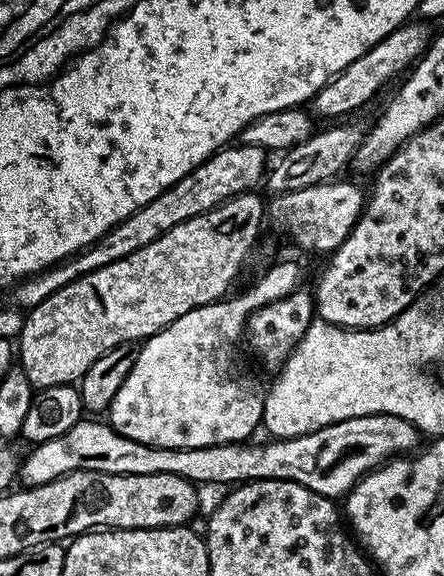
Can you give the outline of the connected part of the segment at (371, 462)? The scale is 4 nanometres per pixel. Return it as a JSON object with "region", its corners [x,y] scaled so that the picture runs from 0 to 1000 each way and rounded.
{"region":[[[840,719],[838,722],[802,722],[793,729],[766,729],[757,736],[739,736],[712,750],[678,753],[664,760],[619,760],[597,764],[583,774],[563,774],[541,767],[509,767],[502,774],[462,774],[459,778],[360,778],[315,771],[315,764],[288,764],[270,750],[257,747],[245,731],[200,733],[187,729],[162,736],[153,750],[124,757],[117,764],[99,764],[74,776],[68,790],[47,797],[41,811],[41,830],[52,845],[108,840],[146,823],[173,816],[198,819],[234,819],[236,823],[304,823],[306,826],[342,826],[345,823],[387,823],[419,830],[423,835],[453,837],[518,837],[543,840],[568,837],[577,830],[628,830],[667,840],[685,840],[703,854],[732,865],[768,866],[788,856],[788,849],[809,837],[820,825],[849,816],[865,802],[881,795],[914,792],[944,773],[946,750],[919,729],[901,722],[872,719]]]}

